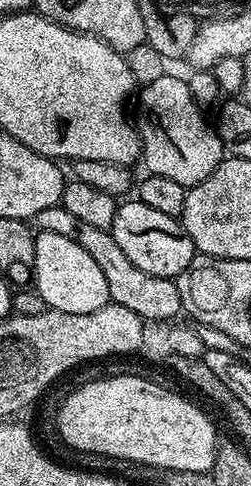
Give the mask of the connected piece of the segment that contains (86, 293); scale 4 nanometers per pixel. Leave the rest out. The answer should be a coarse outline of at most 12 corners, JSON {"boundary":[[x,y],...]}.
{"boundary":[[36,233],[33,274],[50,309],[87,314],[110,303],[83,246]]}

